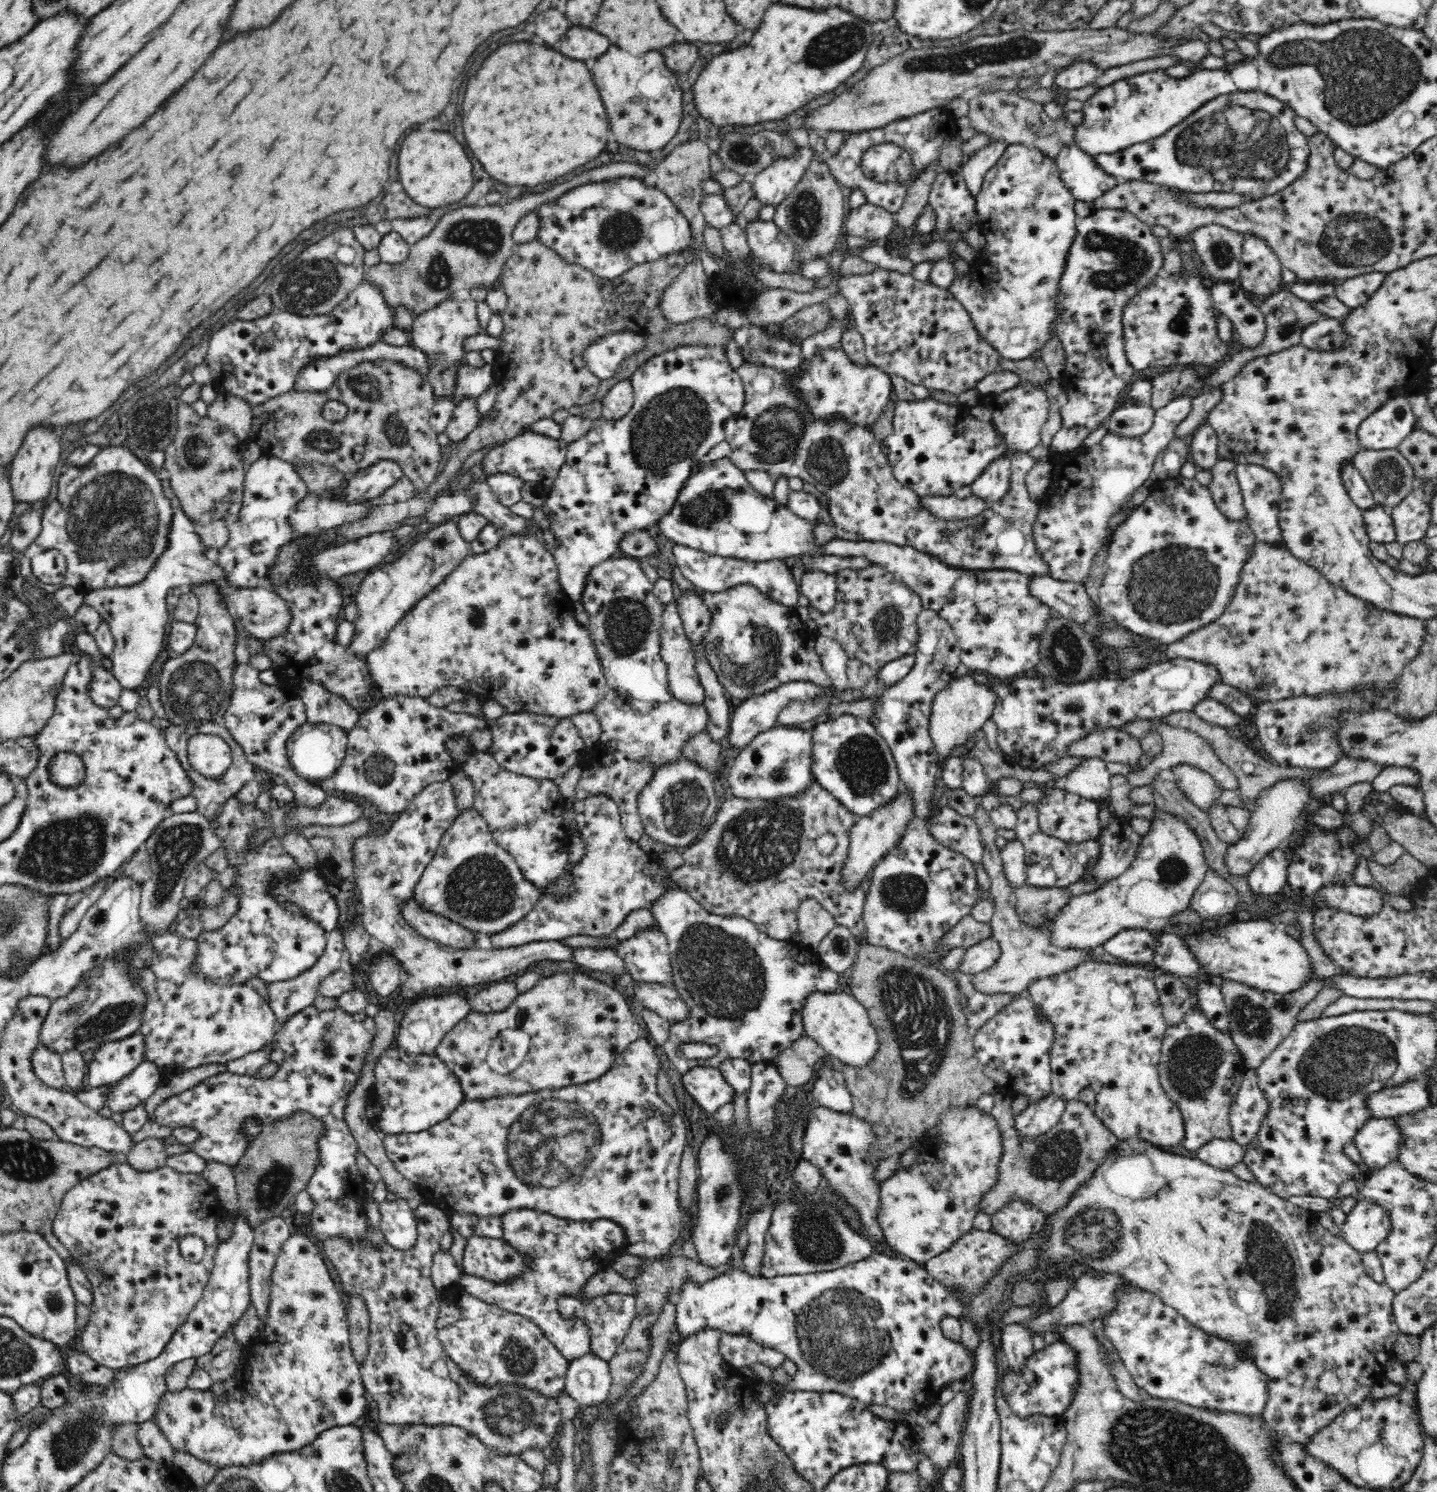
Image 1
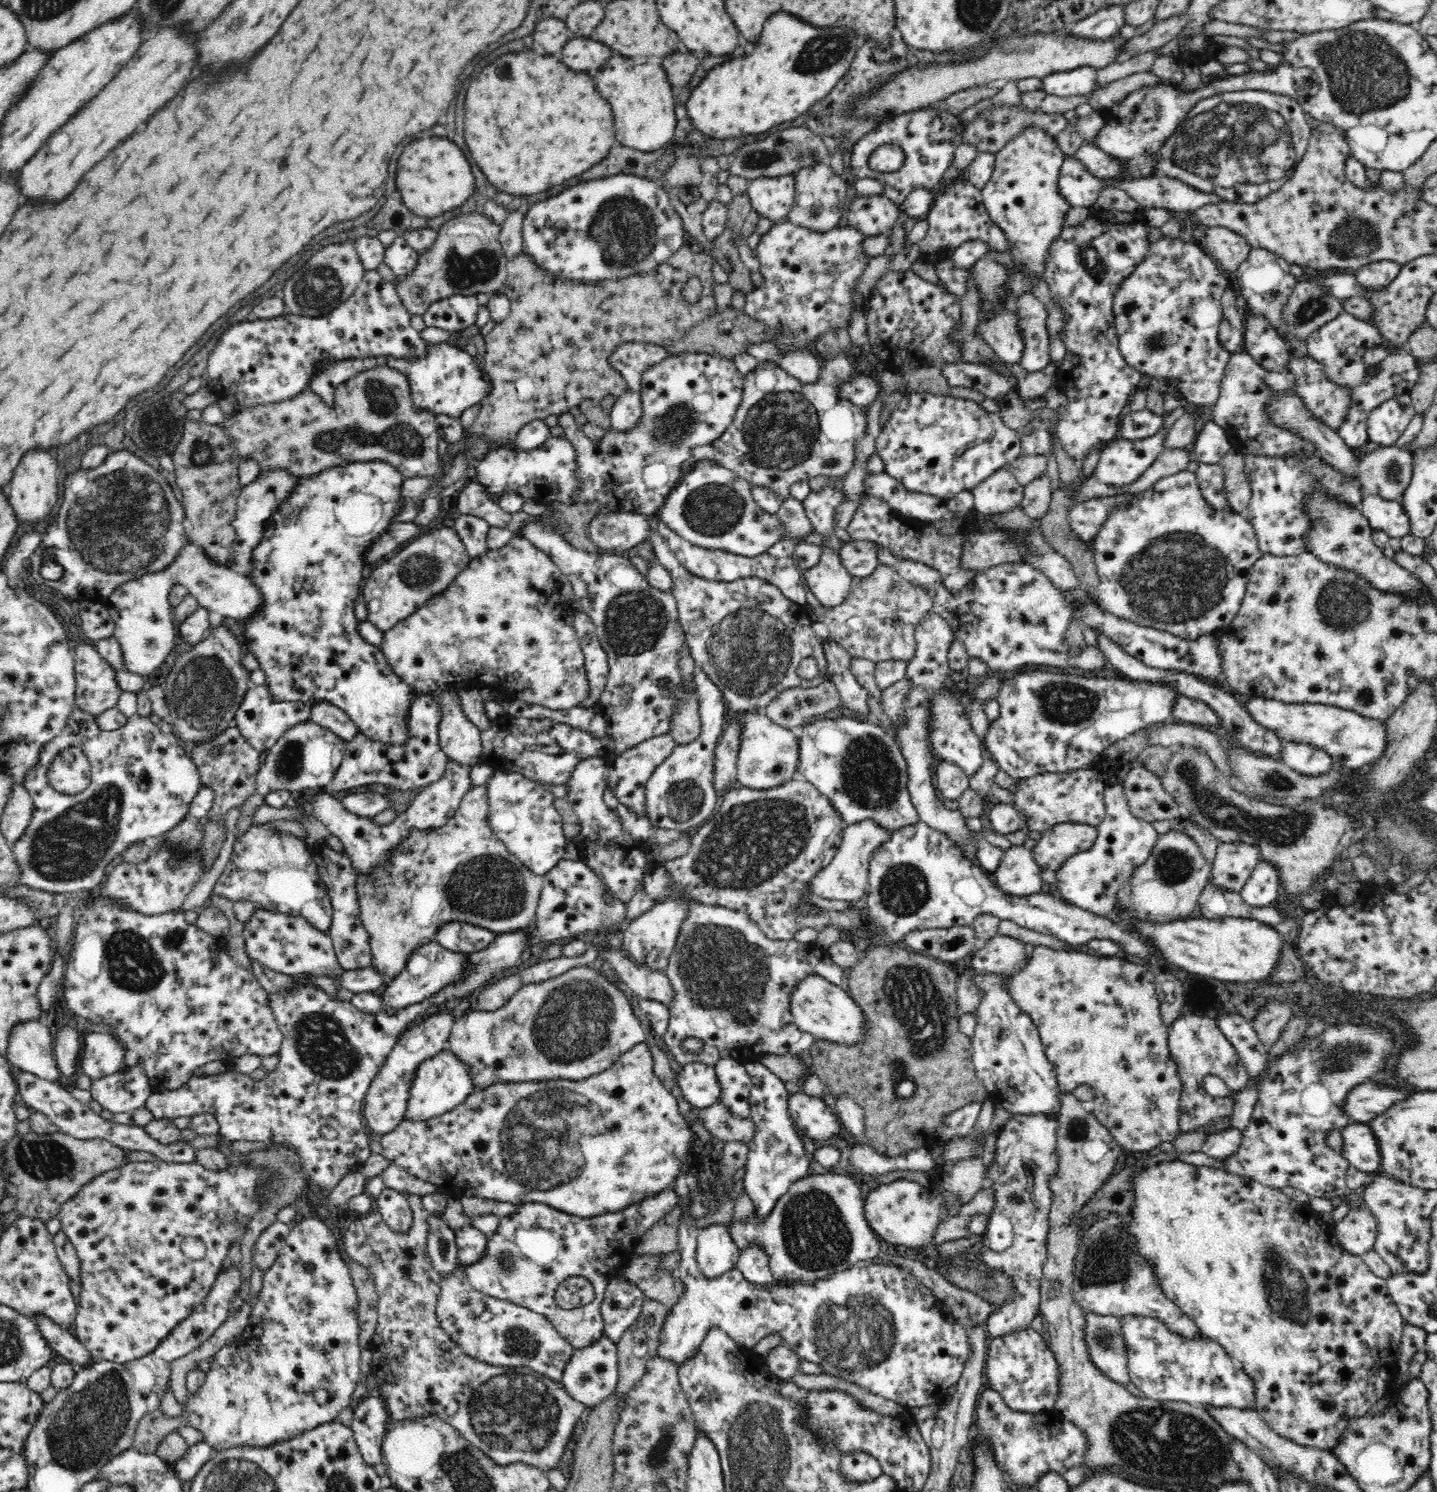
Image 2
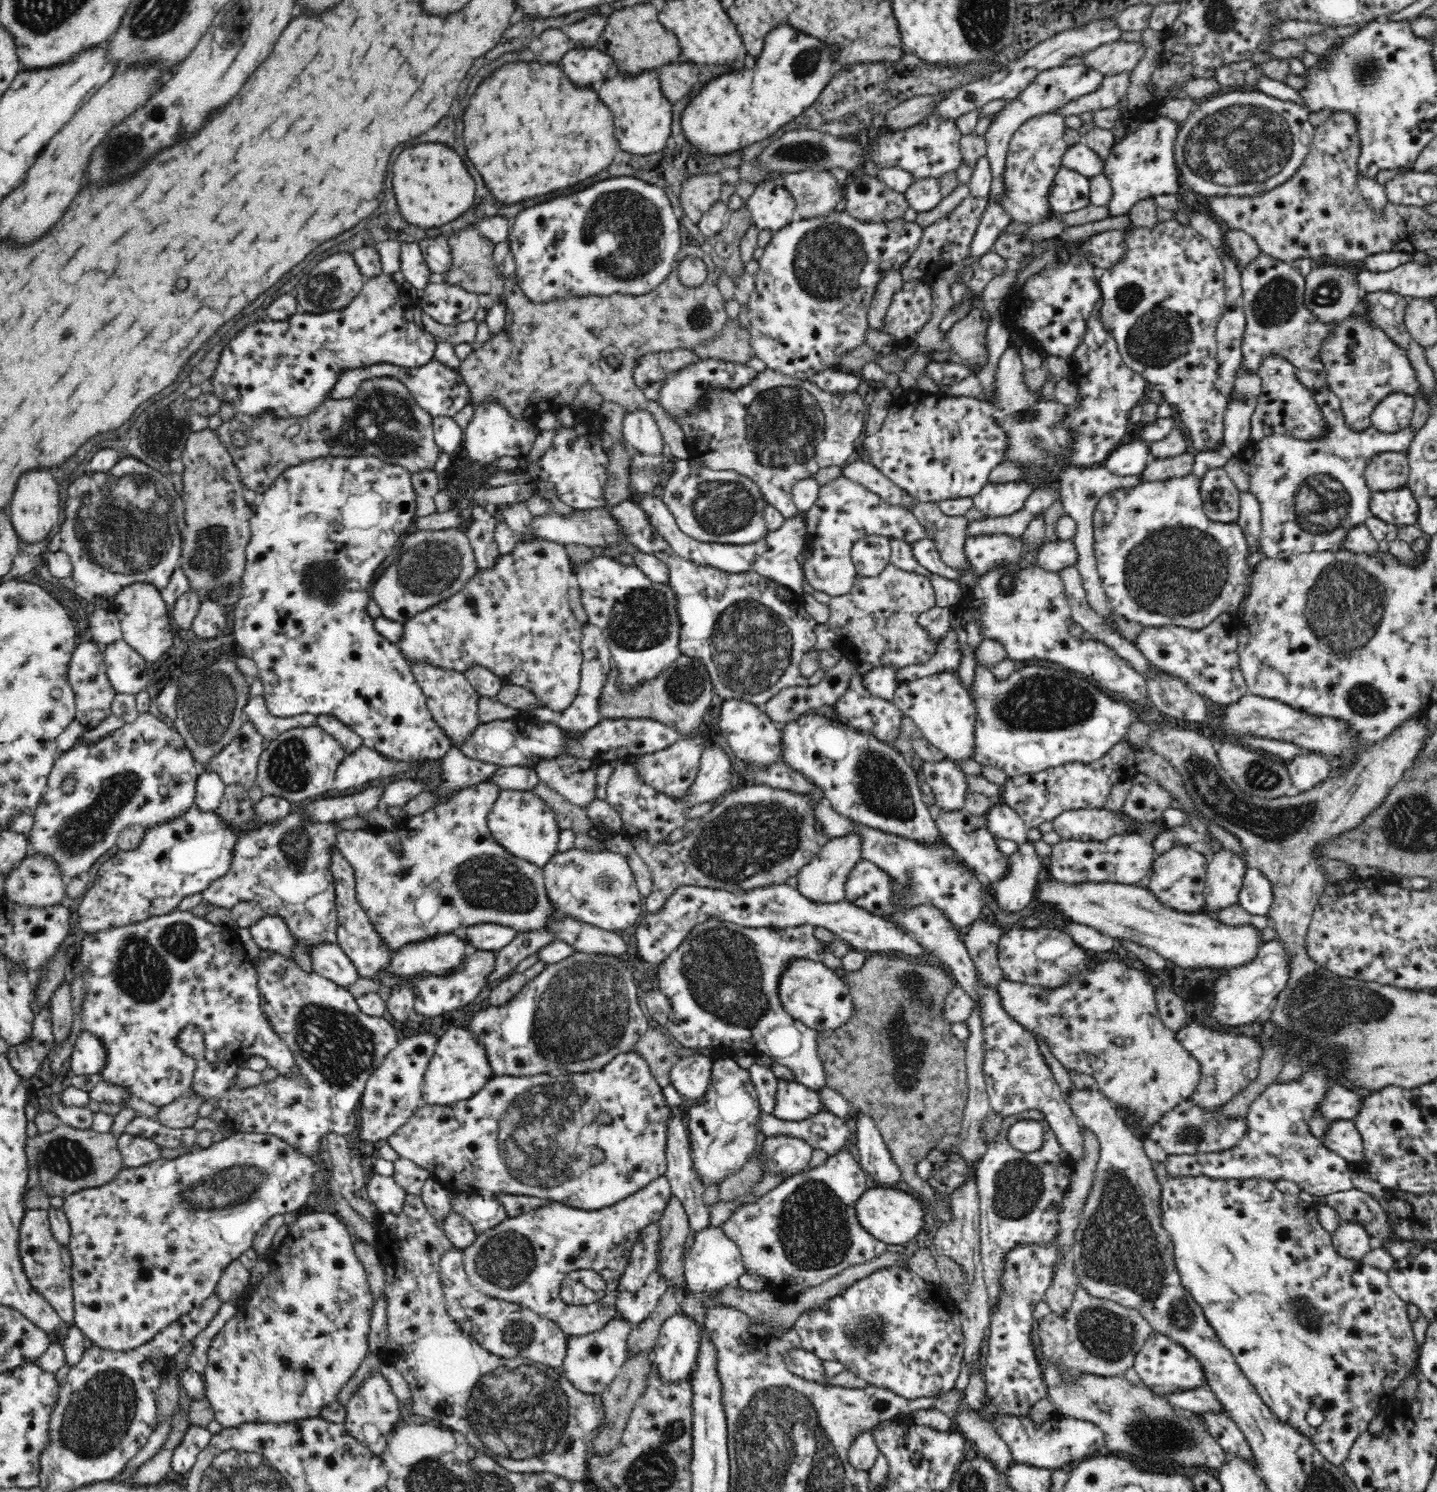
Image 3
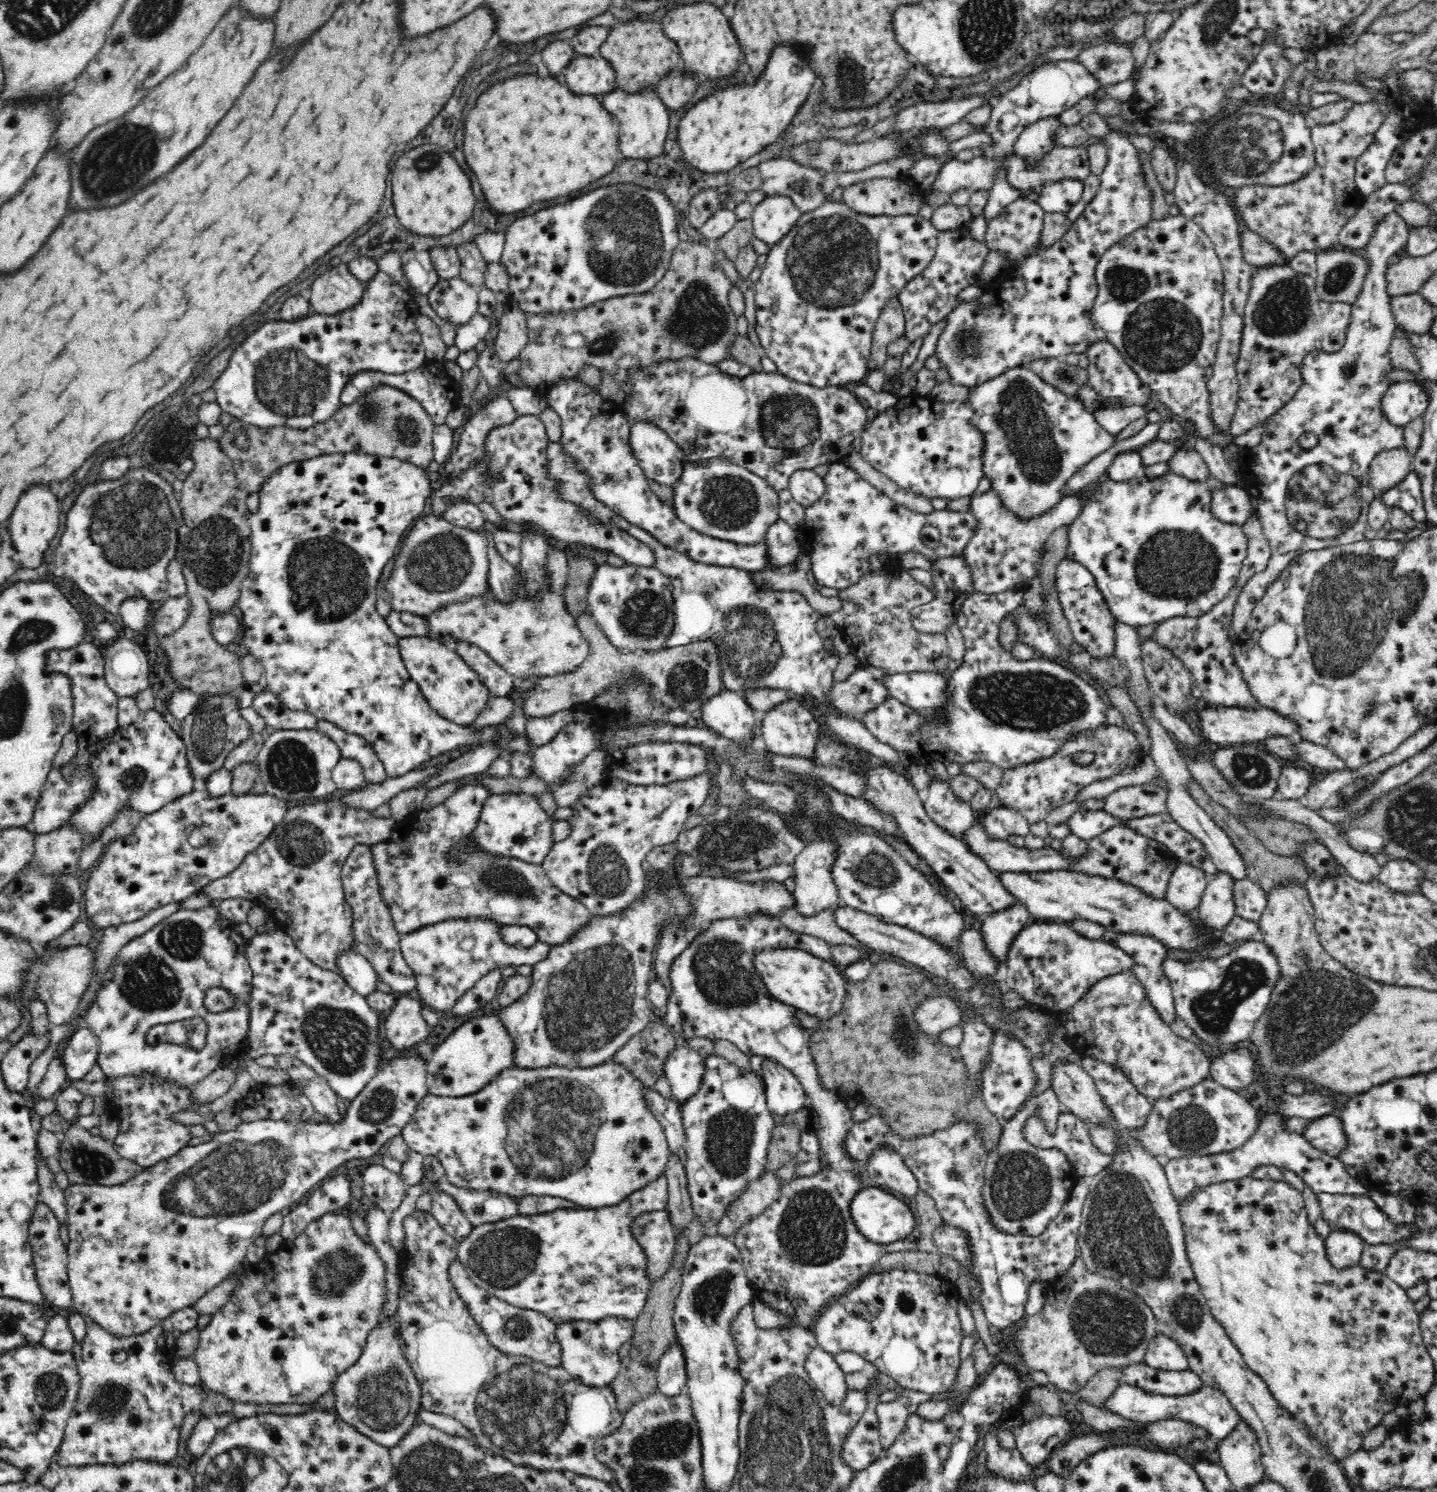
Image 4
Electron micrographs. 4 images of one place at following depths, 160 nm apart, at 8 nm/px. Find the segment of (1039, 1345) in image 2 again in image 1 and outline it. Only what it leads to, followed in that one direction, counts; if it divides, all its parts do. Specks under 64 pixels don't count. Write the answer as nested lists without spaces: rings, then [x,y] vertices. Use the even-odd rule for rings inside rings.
[[[1069,1342],[1049,1344],[1039,1352],[1034,1352],[1025,1362],[1023,1373],[1016,1375],[1012,1371],[1005,1371],[1000,1380],[1000,1392],[1009,1404],[1014,1415],[1026,1418],[1031,1414],[1042,1414],[1056,1417],[1069,1409],[1075,1390],[1079,1387],[1079,1370],[1075,1348]]]

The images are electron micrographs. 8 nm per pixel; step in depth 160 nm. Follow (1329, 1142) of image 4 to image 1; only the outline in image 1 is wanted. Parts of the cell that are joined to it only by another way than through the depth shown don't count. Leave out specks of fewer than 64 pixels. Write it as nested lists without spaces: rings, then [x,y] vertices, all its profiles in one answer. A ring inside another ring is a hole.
[[[1372,1118],[1361,1128],[1353,1142],[1362,1156],[1361,1166],[1368,1173],[1399,1158],[1408,1136],[1397,1118]]]

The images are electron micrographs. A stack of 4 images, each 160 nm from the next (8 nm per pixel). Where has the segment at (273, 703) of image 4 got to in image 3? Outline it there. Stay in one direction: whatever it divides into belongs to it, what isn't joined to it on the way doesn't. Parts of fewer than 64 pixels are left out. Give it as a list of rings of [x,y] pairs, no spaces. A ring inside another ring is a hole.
[[[250,696],[249,702],[244,706],[245,718],[252,723],[252,727],[262,735],[262,740],[271,741],[280,733],[291,727],[311,727],[317,724],[317,715],[304,712],[298,716],[282,718],[268,712],[263,696]]]

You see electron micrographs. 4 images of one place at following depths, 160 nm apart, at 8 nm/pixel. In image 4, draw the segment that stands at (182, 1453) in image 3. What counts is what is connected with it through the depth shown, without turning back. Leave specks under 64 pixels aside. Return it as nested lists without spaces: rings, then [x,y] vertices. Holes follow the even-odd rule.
[[[231,1413],[201,1418],[194,1425],[189,1437],[185,1440],[185,1450],[192,1460],[194,1461],[199,1456],[202,1456],[214,1435],[218,1434],[218,1431],[222,1430],[224,1426],[228,1426],[234,1421]]]

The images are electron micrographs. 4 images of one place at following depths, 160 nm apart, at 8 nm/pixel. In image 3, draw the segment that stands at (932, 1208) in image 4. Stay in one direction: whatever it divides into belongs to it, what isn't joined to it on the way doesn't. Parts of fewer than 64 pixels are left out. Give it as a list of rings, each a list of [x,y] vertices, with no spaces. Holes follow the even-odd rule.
[[[874,953],[864,960],[862,968],[853,972],[842,972],[842,978],[845,980],[853,1002],[853,1015],[851,1019],[843,1024],[842,1027],[834,1029],[832,1032],[819,1031],[817,1033],[817,1053],[822,1062],[825,1071],[825,1080],[828,1086],[832,1087],[836,1092],[839,1092],[848,1103],[851,1103],[852,1110],[860,1111],[872,1118],[874,1125],[880,1133],[880,1137],[886,1143],[886,1149],[892,1155],[892,1161],[898,1165],[901,1171],[901,1181],[908,1183],[910,1188],[918,1192],[920,1198],[924,1201],[934,1201],[935,1190],[932,1186],[918,1176],[917,1164],[927,1157],[927,1154],[935,1148],[936,1142],[944,1134],[958,1135],[961,1130],[963,1113],[968,1102],[968,1073],[966,1073],[966,1041],[959,1040],[951,1031],[952,1022],[948,1022],[943,1017],[943,1008],[948,993],[956,986],[953,977],[948,974],[948,966],[937,960],[932,960],[929,964],[920,964],[912,962],[904,958],[896,957],[895,955],[888,956],[884,953]]]

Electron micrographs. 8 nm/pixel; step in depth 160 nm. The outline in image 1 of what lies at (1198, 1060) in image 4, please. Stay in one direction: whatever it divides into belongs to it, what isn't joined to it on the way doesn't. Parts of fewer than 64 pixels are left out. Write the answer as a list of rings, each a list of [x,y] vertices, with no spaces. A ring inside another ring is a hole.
[[[1086,961],[1071,971],[1035,980],[1026,992],[1055,1028],[1056,1040],[1050,1051],[1052,1093],[1066,1102],[1075,1100],[1083,1088],[1092,1087],[1096,1096],[1096,1116],[1119,1140],[1140,1138],[1158,1147],[1183,1144],[1182,1114],[1160,1087],[1158,1077],[1161,1045],[1169,1026],[1163,1017],[1150,967]]]

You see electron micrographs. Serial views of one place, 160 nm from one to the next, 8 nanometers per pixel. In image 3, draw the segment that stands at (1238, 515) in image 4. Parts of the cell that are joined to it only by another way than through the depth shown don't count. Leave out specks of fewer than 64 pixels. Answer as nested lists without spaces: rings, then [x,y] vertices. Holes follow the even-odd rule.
[[[1210,468],[1200,478],[1199,491],[1203,497],[1203,509],[1210,520],[1220,523],[1237,520],[1241,492],[1223,468]]]

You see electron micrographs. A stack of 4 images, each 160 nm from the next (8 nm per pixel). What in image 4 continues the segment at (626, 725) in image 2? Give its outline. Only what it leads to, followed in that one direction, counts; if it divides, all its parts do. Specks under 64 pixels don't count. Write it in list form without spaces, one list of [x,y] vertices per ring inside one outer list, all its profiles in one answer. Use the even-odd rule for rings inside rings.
[[[607,564],[597,566],[586,598],[586,610],[604,632],[612,646],[628,653],[664,651],[666,641],[674,630],[672,584],[668,576],[656,568],[626,564],[616,568]]]

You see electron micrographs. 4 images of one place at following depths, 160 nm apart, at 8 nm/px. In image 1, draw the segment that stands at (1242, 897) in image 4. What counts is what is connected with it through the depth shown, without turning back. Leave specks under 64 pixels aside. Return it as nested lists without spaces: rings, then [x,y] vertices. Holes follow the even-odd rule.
[[[1281,849],[1272,850],[1247,874],[1248,884],[1257,894],[1270,896],[1282,890],[1287,880],[1288,861]]]

